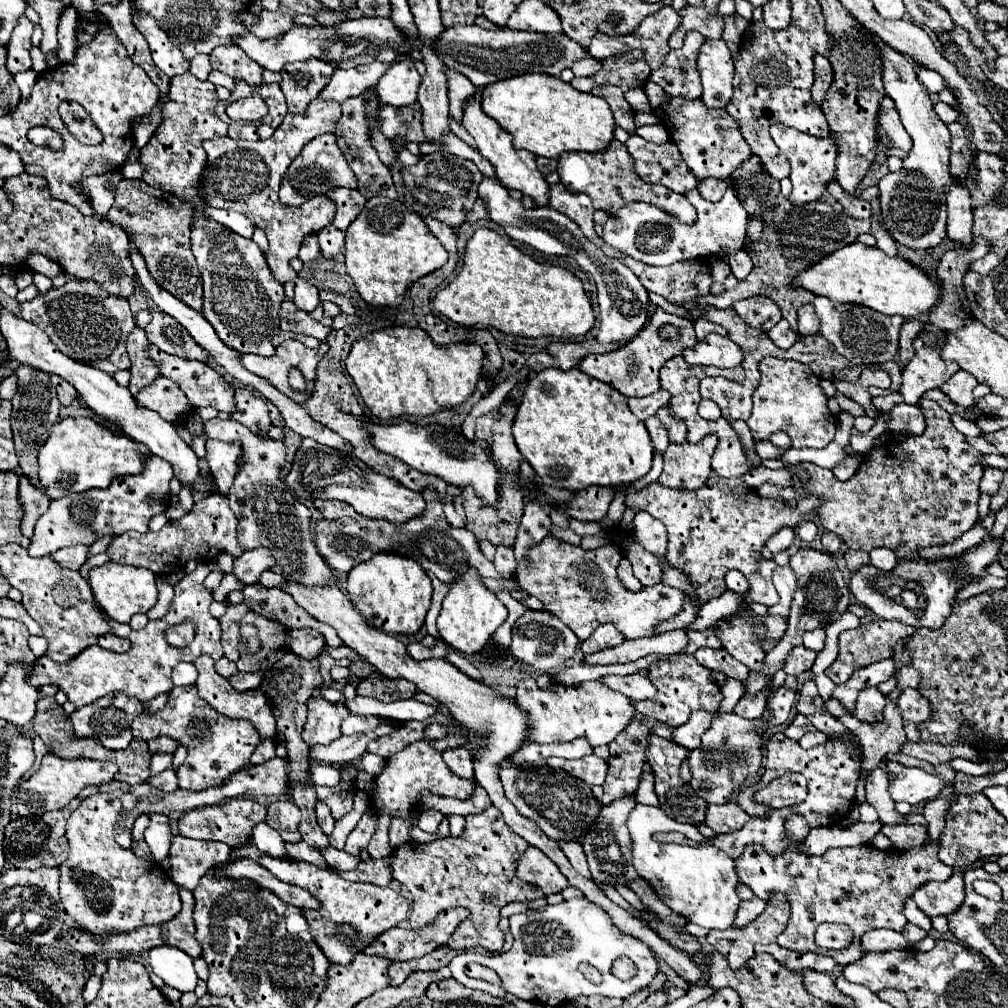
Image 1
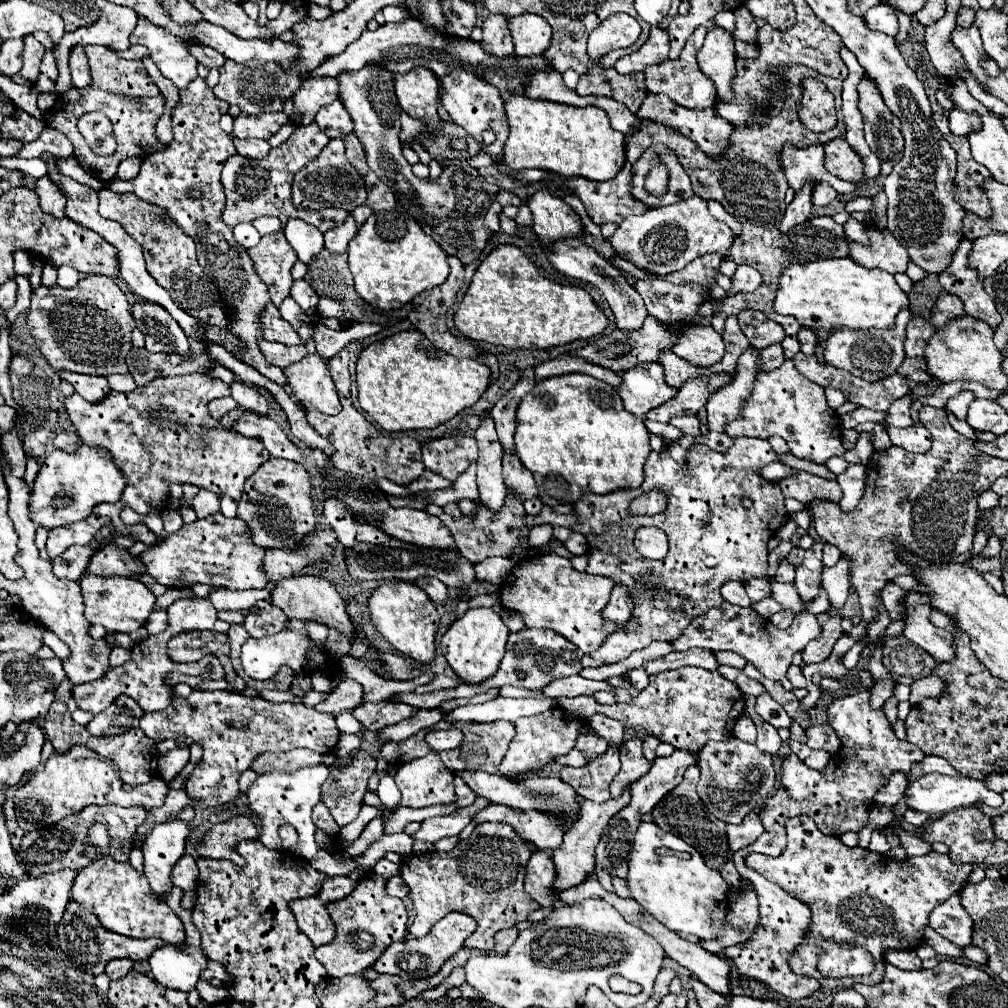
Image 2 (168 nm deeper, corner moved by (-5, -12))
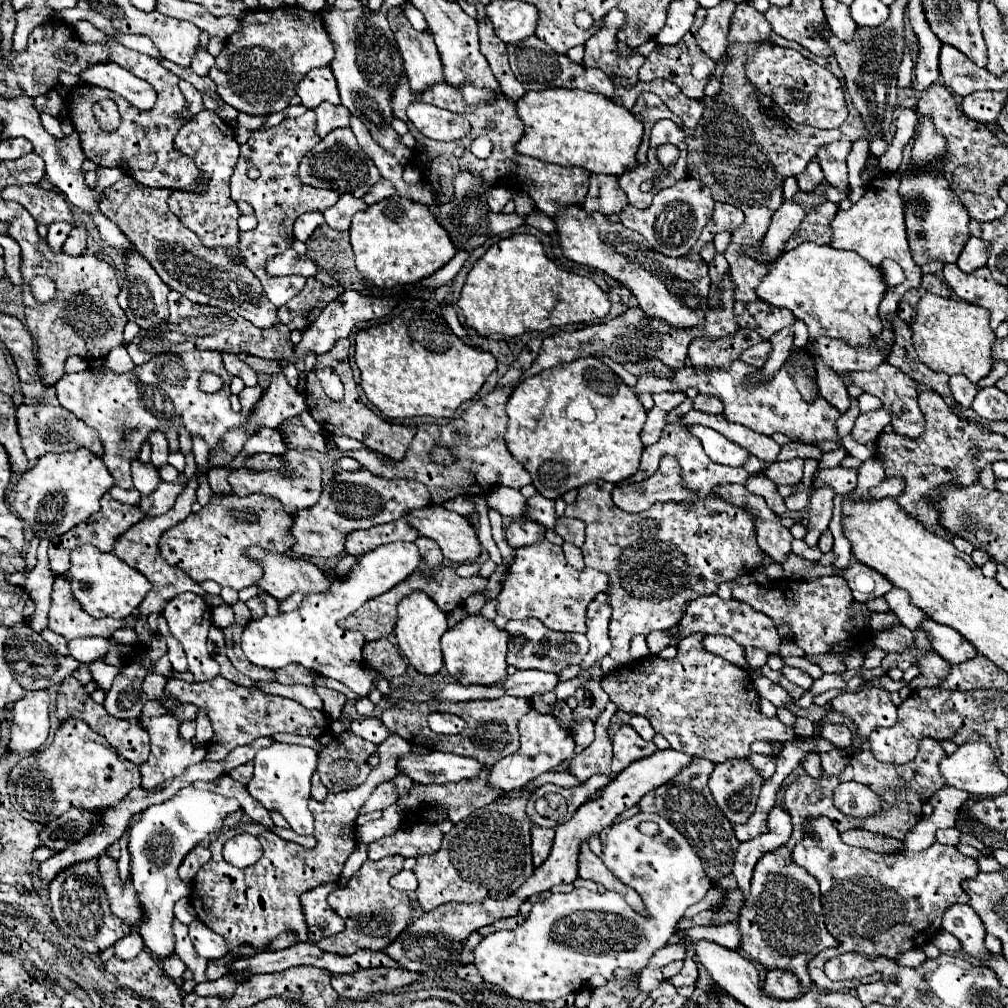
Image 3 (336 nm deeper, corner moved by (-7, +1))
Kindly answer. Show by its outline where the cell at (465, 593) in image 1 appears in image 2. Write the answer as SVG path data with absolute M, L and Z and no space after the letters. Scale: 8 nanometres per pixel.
M470 608L462 618L452 622L448 632L442 636L440 646L448 664L462 680L466 680L466 684L480 684L498 670L508 636L510 630L498 612L492 608Z

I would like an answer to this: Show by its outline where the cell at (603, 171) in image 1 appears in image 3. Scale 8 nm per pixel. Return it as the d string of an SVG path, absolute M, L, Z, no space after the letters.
M590 175L590 191L582 205L584 211L598 211L602 215L620 213L628 205L624 191L616 187L614 175Z

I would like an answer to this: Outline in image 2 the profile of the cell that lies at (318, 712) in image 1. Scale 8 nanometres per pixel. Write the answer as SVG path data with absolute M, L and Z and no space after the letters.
M194 690L188 698L174 698L170 708L148 712L140 720L140 728L154 742L192 738L202 746L204 756L190 774L186 794L204 808L222 806L238 796L238 778L264 752L288 752L294 748L310 748L320 754L334 752L340 730L334 714L318 712L304 704L274 704L264 698L252 698L238 692L202 692Z

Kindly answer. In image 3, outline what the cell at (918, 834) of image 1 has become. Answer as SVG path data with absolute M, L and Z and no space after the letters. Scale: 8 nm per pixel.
M942 829L936 833L936 841L944 843L944 845L958 845L958 829Z

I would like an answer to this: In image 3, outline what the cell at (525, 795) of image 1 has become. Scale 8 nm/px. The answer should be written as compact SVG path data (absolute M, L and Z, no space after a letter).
M440 751L408 753L398 763L398 771L420 785L444 785L470 779L480 773L480 767L482 765L476 763L476 759L464 759Z

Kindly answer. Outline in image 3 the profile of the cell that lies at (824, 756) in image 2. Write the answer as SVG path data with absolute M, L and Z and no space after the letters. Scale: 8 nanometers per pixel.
M702 633L680 639L674 659L648 655L642 661L618 667L602 677L602 689L618 709L644 715L654 731L668 739L672 749L692 757L724 763L728 759L748 757L750 745L756 739L792 741L796 737L794 729L776 717L768 719L760 713L760 697L748 671L706 651L702 639Z

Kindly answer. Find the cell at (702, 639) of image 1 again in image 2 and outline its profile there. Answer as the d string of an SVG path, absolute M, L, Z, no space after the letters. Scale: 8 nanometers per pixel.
M714 652L718 664L726 664L726 666L734 666L734 668L744 668L746 658L740 658L738 654L732 652Z

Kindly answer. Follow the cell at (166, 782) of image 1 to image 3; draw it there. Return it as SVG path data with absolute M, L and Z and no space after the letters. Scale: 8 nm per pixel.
M66 719L58 727L52 745L20 759L10 771L8 795L14 809L28 821L48 823L70 807L96 811L120 803L128 791L140 787L140 769L120 759L104 741L106 739L92 731L82 719Z

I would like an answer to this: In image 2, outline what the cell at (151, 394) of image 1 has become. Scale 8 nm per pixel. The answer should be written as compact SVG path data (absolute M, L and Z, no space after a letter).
M188 374L188 376L160 378L160 380L150 382L146 388L136 388L134 392L128 392L128 394L110 392L110 400L104 400L102 404L86 404L86 400L82 400L82 396L78 396L78 394L66 398L66 412L68 412L72 424L76 426L80 440L86 444L96 444L96 446L106 448L114 456L114 462L126 472L128 484L122 498L116 504L98 504L98 506L94 506L92 514L86 520L50 530L50 536L46 542L50 560L54 560L60 552L64 552L66 548L70 548L74 544L90 546L96 540L96 534L100 532L100 528L104 528L104 526L112 526L116 536L130 536L136 542L144 542L144 544L152 546L156 542L156 534L146 524L134 524L134 526L122 524L120 510L126 504L132 510L136 510L140 516L146 516L152 510L158 510L158 512L166 510L168 500L170 500L170 490L168 490L170 484L194 484L199 488L214 490L222 502L220 512L228 518L234 518L236 504L242 496L246 478L250 474L254 474L256 468L266 458L270 458L270 454L266 452L266 448L262 448L262 444L258 444L258 440L246 440L244 436L238 436L238 432L226 430L220 422L216 422L210 416L208 402L214 398L222 398L222 396L228 396L228 386L222 380L214 380L204 374Z

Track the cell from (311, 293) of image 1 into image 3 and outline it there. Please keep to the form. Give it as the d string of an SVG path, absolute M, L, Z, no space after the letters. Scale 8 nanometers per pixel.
M292 247L286 249L280 255L274 255L264 263L264 269L272 277L280 275L302 275L302 277L312 277L316 273L314 261L310 261L306 255L298 255Z

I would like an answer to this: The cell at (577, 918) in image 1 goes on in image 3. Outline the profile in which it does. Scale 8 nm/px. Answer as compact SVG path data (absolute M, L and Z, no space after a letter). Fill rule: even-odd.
M638 813L628 821L614 823L604 841L604 849L600 855L602 863L628 887L632 887L644 901L644 907L648 909L648 917L636 913L620 895L614 893L592 893L586 889L572 889L570 893L558 893L548 899L542 899L532 905L532 911L528 913L528 919L524 925L512 929L512 931L496 931L480 941L480 945L474 949L474 965L482 973L486 983L498 985L504 989L510 997L522 999L522 1001L554 1001L558 997L564 997L568 993L578 991L594 973L610 979L614 969L624 967L634 973L640 973L648 959L668 943L668 939L676 931L678 919L684 915L684 911L698 903L706 891L712 887L710 879L704 875L704 867L698 859L698 855L692 851L688 841L660 815L656 813ZM642 821L656 821L660 825L660 833L656 837L642 835L638 831L638 825ZM668 841L674 843L674 847L668 845Z

